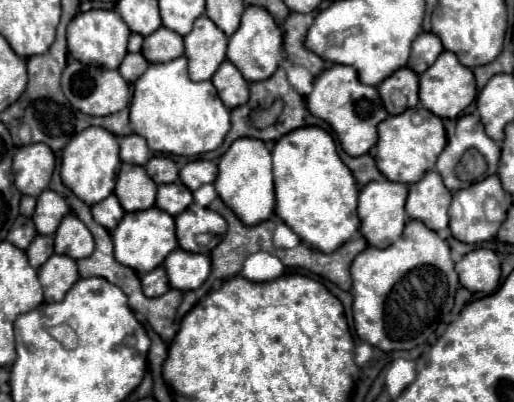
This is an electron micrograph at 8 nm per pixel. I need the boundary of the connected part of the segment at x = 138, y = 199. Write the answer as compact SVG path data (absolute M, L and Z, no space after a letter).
M123 164L117 176L115 196L119 198L125 212L139 212L145 208L155 206L157 184L149 180L143 166Z

